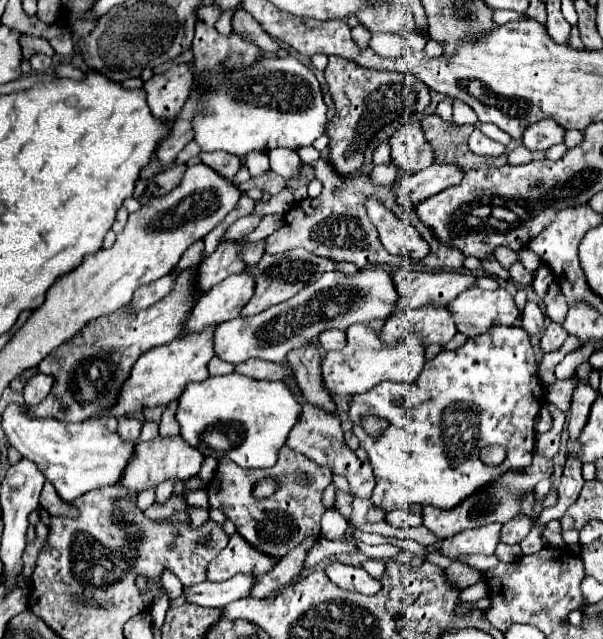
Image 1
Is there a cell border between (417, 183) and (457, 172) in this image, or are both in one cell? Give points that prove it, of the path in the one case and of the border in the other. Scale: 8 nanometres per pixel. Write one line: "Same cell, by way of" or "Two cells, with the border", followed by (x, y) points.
Same cell, by way of (436, 173)

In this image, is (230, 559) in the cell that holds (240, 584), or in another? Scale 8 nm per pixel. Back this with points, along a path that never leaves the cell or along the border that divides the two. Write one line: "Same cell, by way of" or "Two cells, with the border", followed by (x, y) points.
Two cells, with the border (208, 580), (214, 582), (227, 581), (227, 579), (230, 579), (232, 576), (238, 575), (239, 573), (248, 573), (258, 578)

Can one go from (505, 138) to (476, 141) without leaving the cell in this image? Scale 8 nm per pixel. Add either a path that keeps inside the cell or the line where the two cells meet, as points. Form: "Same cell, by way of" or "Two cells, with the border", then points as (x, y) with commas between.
Two cells, with the border (480, 129), (481, 131), (483, 131), (484, 135), (487, 135), (487, 137), (489, 137), (490, 139), (493, 139), (494, 141), (506, 146)

